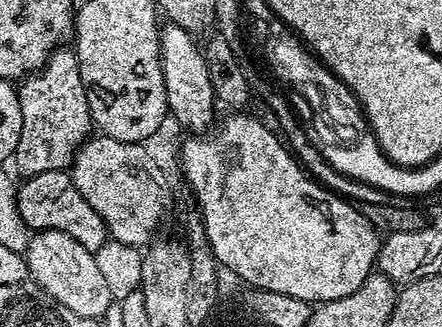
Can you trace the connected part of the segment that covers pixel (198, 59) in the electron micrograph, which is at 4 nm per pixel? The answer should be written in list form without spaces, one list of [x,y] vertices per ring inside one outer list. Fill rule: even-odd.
[[[167,25],[159,32],[159,56],[161,57],[163,80],[165,81],[165,93],[167,94],[167,110],[172,120],[176,119],[183,127],[188,127],[188,132],[203,133],[216,122],[215,105],[217,98],[215,87],[211,84],[210,69],[207,67],[207,59],[201,50],[200,44],[195,44],[196,36],[190,31],[174,25]]]

